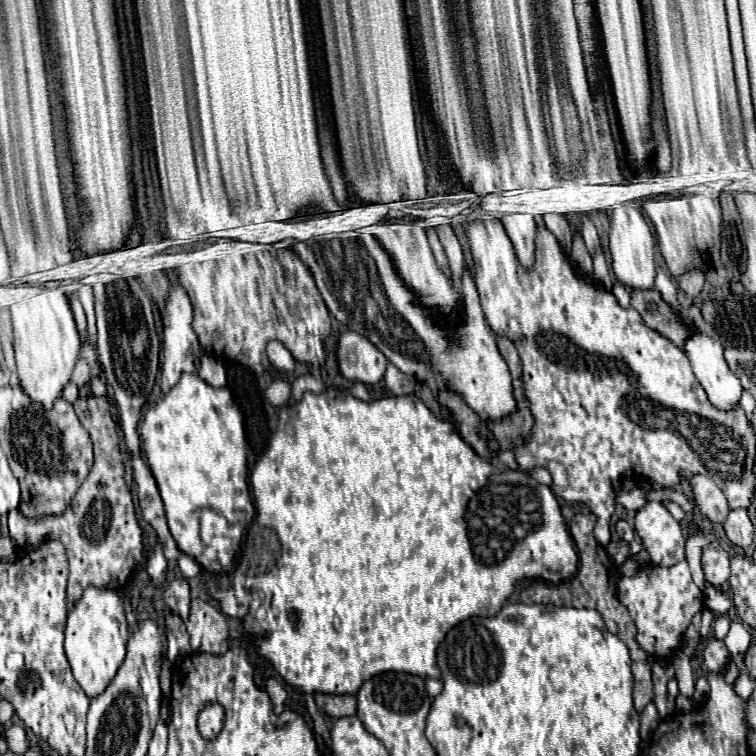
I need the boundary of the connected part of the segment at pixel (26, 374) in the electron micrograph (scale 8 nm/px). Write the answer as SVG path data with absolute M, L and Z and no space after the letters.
M47 289L31 299L15 303L11 307L11 321L19 385L27 397L51 409L55 399L61 397L63 387L69 383L81 349L81 337L69 301L61 289Z

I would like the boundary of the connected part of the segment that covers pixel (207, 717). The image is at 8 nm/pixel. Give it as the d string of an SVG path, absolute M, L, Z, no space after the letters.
M205 703L205 707L199 711L199 733L203 739L215 739L219 731L223 729L225 711L219 703Z

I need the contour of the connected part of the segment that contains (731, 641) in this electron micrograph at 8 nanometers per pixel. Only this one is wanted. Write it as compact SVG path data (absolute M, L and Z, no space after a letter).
M733 621L727 637L723 639L723 643L725 643L725 647L727 647L731 653L741 653L741 651L745 651L745 649L749 647L749 643L751 643L751 633L749 633L749 629L747 629L743 623Z

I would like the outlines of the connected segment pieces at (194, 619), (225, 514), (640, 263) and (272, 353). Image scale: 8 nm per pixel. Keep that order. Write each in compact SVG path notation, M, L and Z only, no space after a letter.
M191 599L187 631L191 635L191 647L195 653L219 655L229 649L227 617L203 599Z
M187 373L163 399L153 403L141 425L139 435L143 439L143 453L159 485L169 529L179 549L193 557L203 569L215 575L232 570L235 553L241 547L243 533L255 517L255 507L249 493L247 473L247 441L243 429L243 415L233 405L233 395L227 387L211 387L199 375Z
M627 203L619 205L611 215L609 227L609 251L611 251L611 267L623 285L631 289L653 289L655 279L655 257L653 257L653 235L637 205Z
M273 341L267 343L267 357L269 357L271 365L277 367L279 371L293 371L293 367L295 367L295 359L283 343L273 343Z

